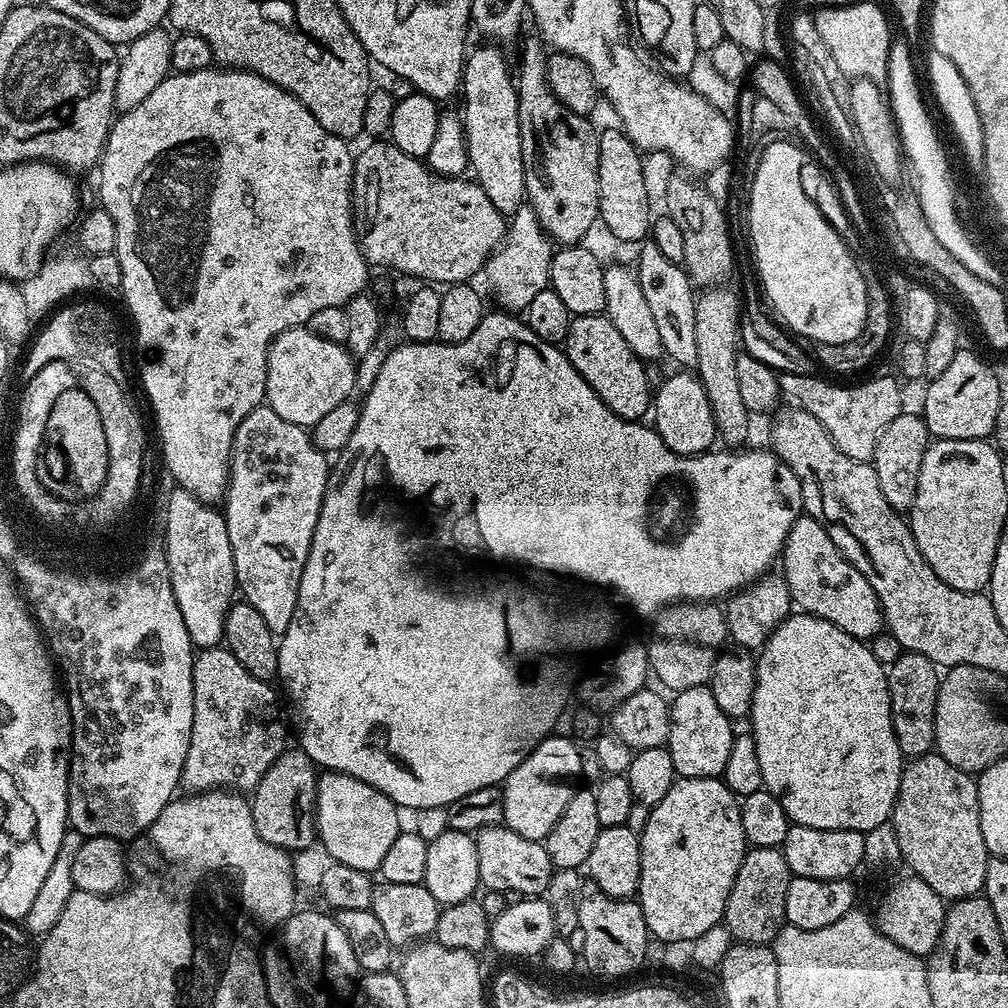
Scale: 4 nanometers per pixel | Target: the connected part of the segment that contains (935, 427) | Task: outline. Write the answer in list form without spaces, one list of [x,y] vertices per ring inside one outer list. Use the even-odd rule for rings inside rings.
[[[961,350],[942,374],[927,381],[922,415],[929,437],[938,440],[988,440],[995,433],[998,410],[1002,403],[996,368],[980,356]]]

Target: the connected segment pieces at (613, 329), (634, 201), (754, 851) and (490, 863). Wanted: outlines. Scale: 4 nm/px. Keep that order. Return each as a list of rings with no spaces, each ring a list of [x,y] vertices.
[[[607,315],[575,317],[568,331],[566,351],[574,370],[578,370],[578,374],[582,374],[582,378],[586,378],[586,382],[592,387],[594,394],[598,394],[598,398],[602,398],[604,405],[616,416],[620,416],[624,420],[640,422],[645,419],[644,415],[647,412],[649,415],[650,388],[648,392],[648,372],[644,369],[647,368],[645,361],[639,360],[634,354],[634,350],[630,350],[630,346],[626,346],[626,338],[622,338],[622,334],[618,334],[618,326],[614,326],[614,322],[610,322]]]
[[[619,127],[599,133],[598,198],[599,217],[607,228],[625,245],[639,245],[649,235],[653,217],[646,200],[645,179],[642,178],[642,152]]]
[[[749,847],[744,861],[734,878],[730,898],[724,907],[722,921],[729,937],[741,944],[771,945],[781,928],[785,927],[784,907],[786,890],[792,880],[792,872],[786,866],[786,858],[780,848]]]
[[[504,824],[481,828],[474,839],[478,850],[478,874],[481,885],[487,891],[519,894],[524,898],[536,898],[547,893],[554,869],[541,841],[522,838],[522,834]]]

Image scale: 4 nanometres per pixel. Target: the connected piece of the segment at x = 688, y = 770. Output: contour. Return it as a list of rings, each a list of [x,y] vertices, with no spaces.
[[[711,687],[687,688],[670,700],[670,734],[667,749],[680,778],[723,777],[730,750],[734,747],[733,721],[718,706]]]

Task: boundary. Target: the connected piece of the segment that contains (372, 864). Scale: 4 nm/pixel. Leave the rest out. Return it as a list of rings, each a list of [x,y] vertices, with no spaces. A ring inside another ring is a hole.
[[[324,770],[316,777],[316,835],[337,864],[375,873],[402,830],[400,815],[401,809],[386,794],[350,774]]]

